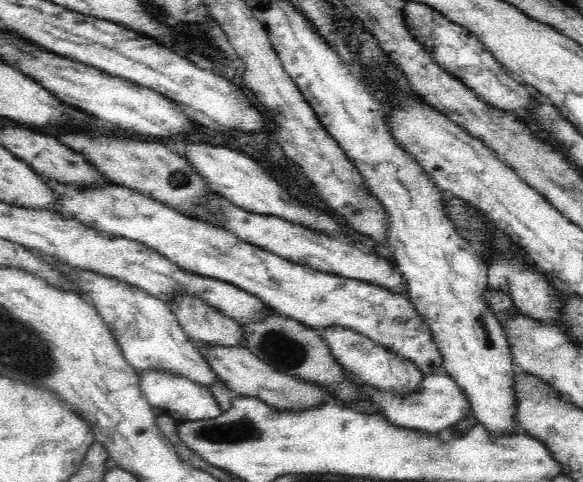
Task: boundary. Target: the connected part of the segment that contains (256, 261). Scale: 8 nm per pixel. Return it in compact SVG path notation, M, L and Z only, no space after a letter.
M47 181L47 185L60 197L60 213L64 212L64 215L69 215L71 219L78 219L88 228L98 229L112 236L140 241L143 245L164 254L170 258L170 261L176 262L180 268L236 285L258 297L274 313L285 315L317 332L326 327L341 327L348 331L355 331L380 347L411 361L424 376L445 374L444 357L440 355L440 348L434 342L430 326L424 321L424 317L416 312L415 306L409 299L401 294L392 293L385 287L340 277L333 273L324 273L305 265L296 265L258 246L241 241L231 232L186 217L158 201L132 192L128 187L112 184L90 192L90 189L86 191L76 186L62 186L54 181Z

